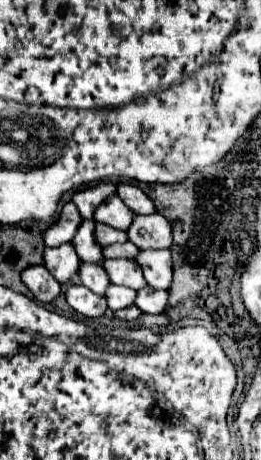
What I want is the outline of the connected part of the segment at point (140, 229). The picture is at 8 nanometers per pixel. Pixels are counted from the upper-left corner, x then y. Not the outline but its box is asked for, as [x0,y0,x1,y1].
[126,214,172,248]

